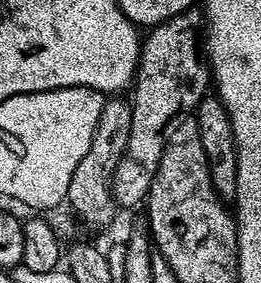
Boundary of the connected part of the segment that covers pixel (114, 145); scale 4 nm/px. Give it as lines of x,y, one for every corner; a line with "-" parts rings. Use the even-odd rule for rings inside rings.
120,95
109,96
102,107
102,115
98,115
98,127
94,127
94,139
90,139
90,151
86,151
78,167
74,167
66,205
76,212
76,217
82,224
89,225
92,229
100,229
103,225
110,224
112,216
118,212
116,198
112,196
112,176
128,146
131,122
131,100

